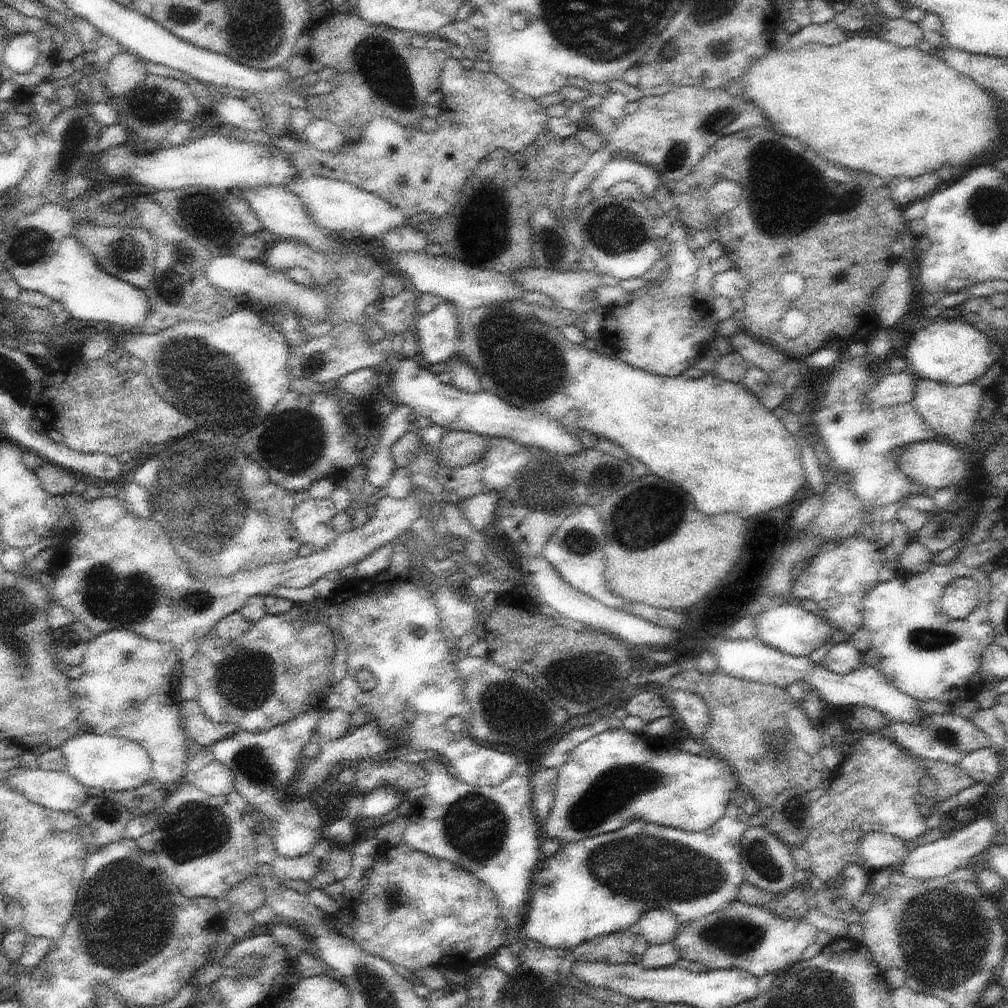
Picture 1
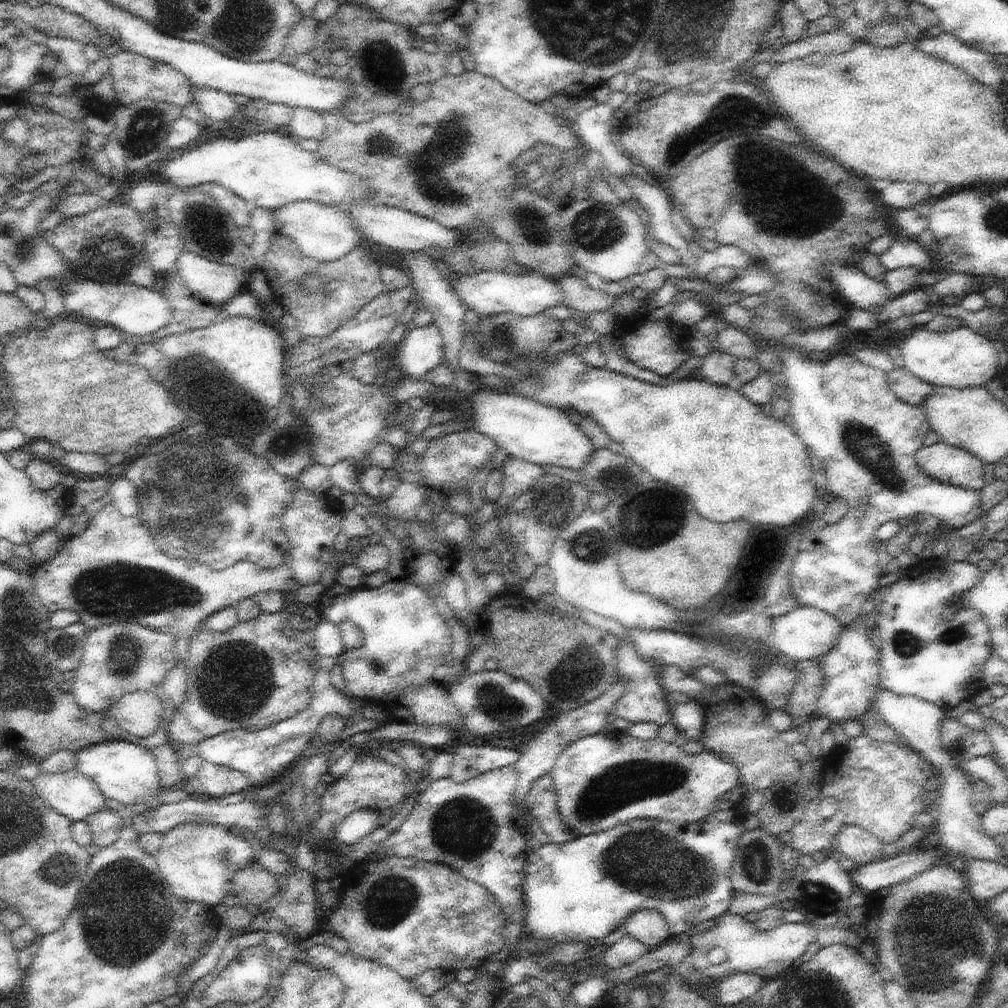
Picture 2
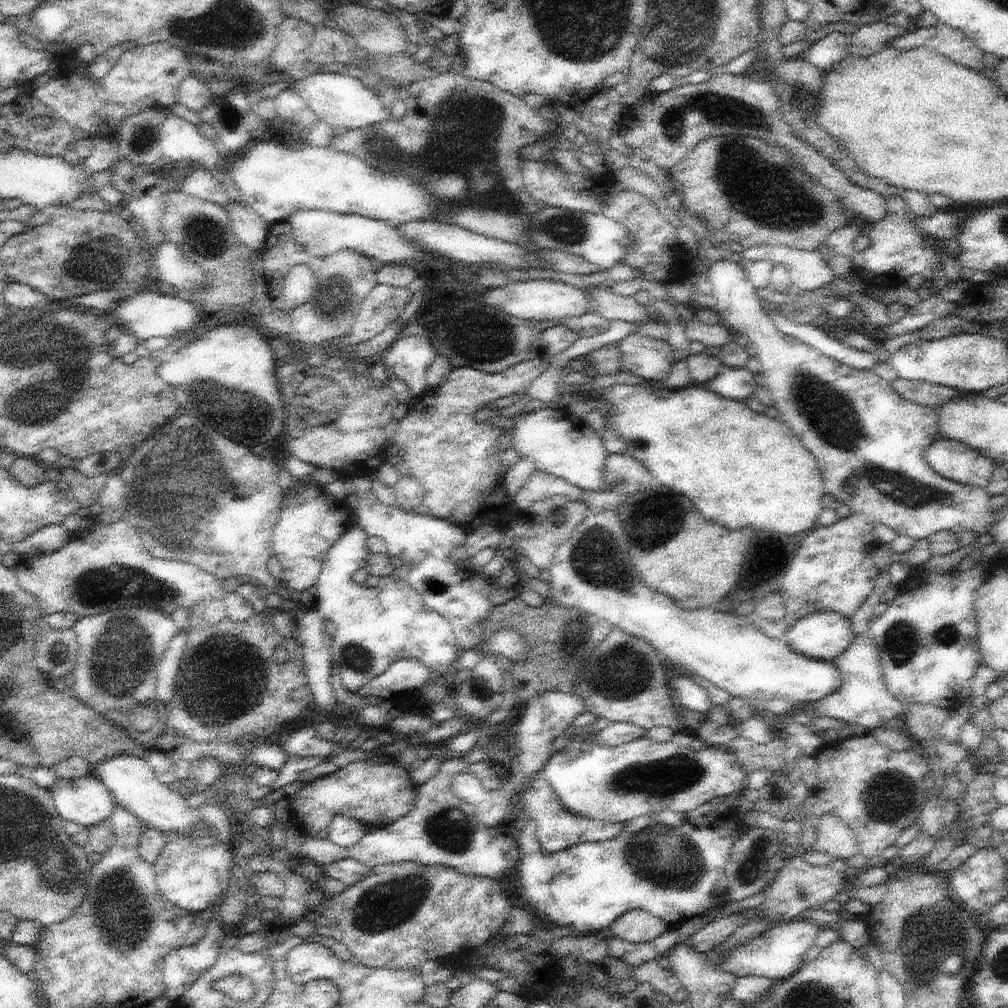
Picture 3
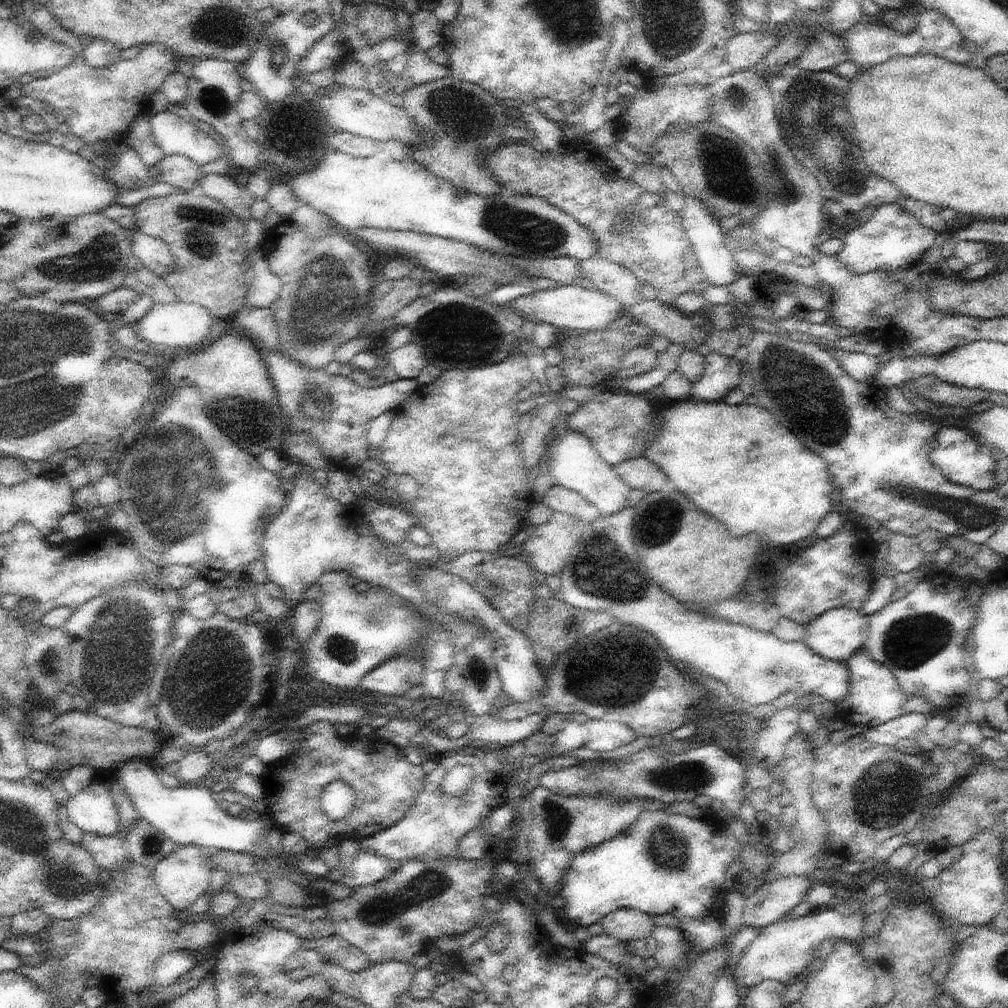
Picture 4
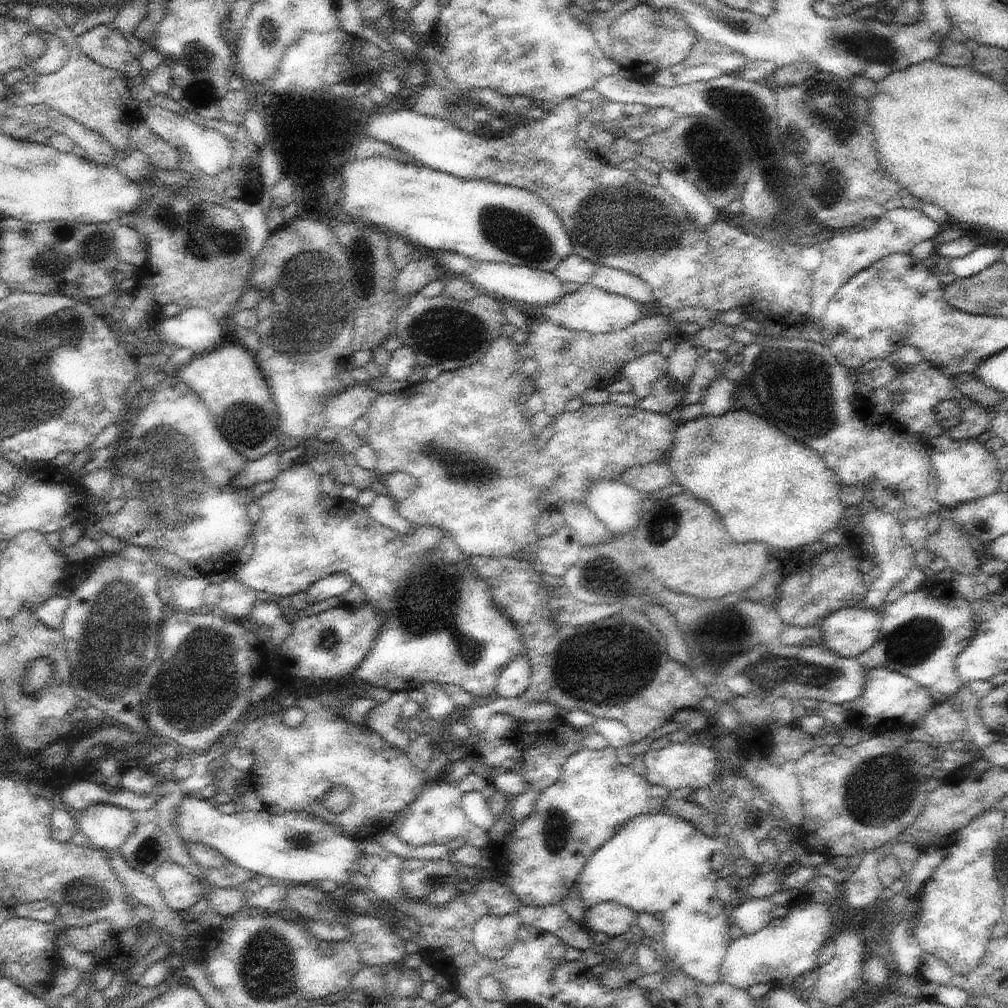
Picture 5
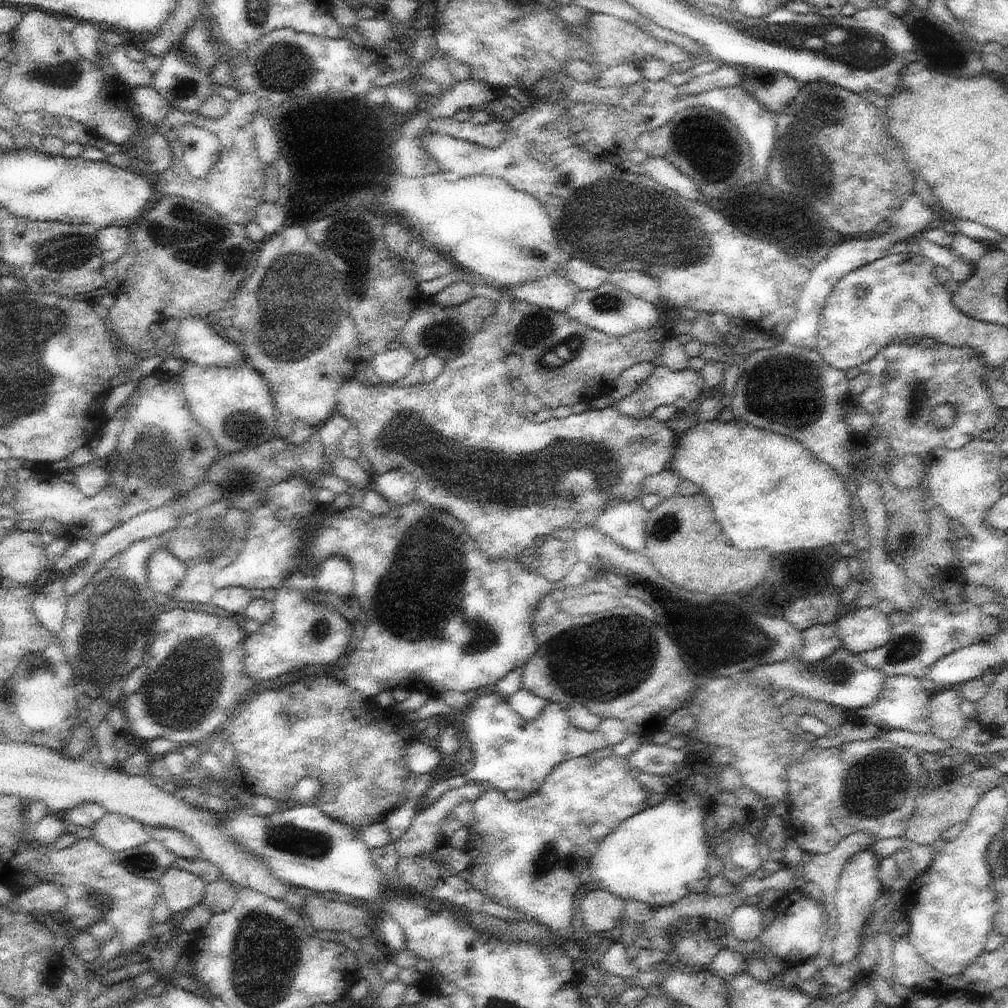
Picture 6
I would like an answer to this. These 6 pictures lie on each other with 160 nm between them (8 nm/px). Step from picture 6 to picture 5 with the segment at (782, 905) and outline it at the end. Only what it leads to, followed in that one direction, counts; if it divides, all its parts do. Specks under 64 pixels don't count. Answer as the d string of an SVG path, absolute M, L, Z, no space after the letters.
M809 896L799 898L798 902L791 905L790 912L781 918L773 918L762 930L751 935L742 935L732 940L721 966L721 980L731 984L734 988L748 990L753 984L769 983L788 987L795 984L796 978L804 972L816 969L820 953L825 948L825 943L830 938L830 933L836 928L836 916L830 913L829 904L819 903Z

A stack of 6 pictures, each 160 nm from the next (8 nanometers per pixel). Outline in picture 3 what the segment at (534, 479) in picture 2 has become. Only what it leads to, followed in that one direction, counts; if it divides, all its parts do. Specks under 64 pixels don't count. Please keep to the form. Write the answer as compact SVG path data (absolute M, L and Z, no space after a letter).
M536 469L525 485L515 496L514 504L521 511L529 509L535 502L554 495L562 495L571 499L582 500L583 490L575 484L549 472Z

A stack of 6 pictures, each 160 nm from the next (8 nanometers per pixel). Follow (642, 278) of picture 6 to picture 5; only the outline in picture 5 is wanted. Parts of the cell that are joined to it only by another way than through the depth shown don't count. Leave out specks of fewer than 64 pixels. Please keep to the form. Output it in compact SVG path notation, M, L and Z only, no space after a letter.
M597 265L589 283L606 292L635 300L645 307L656 304L651 286L639 276L622 269Z

